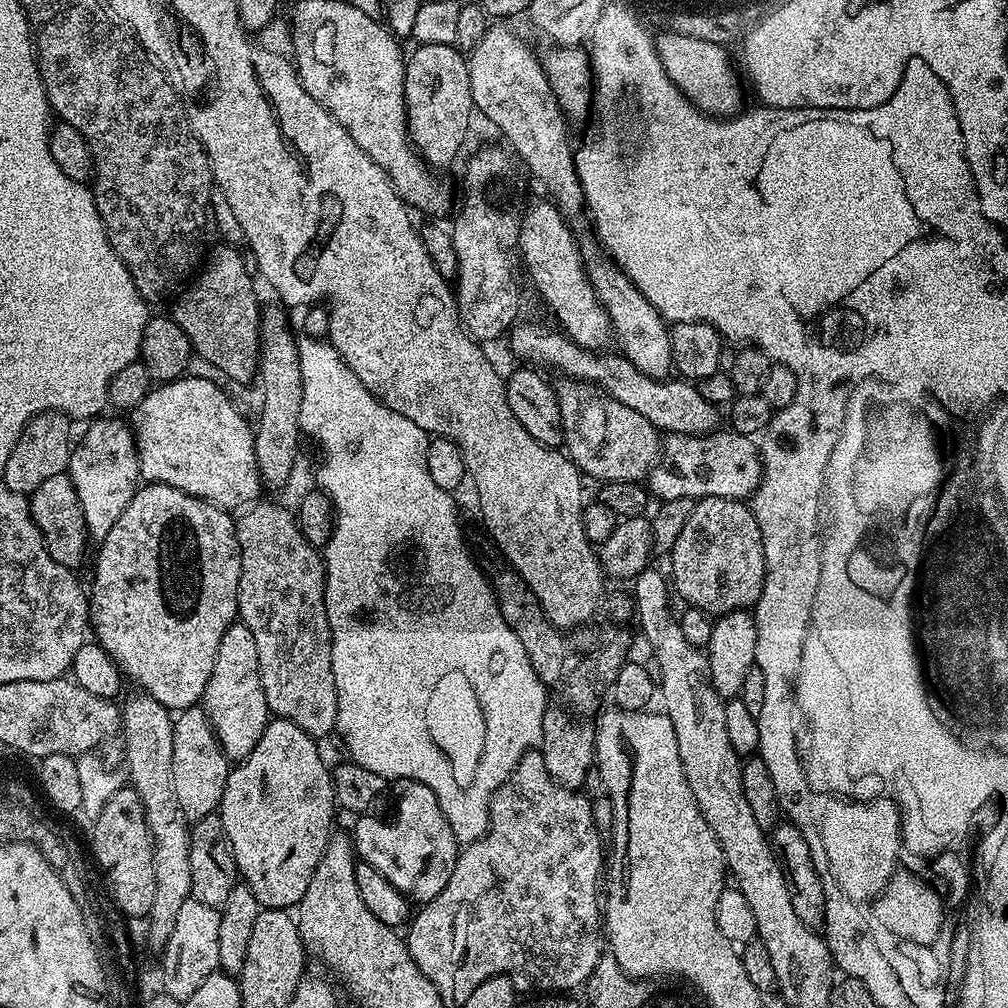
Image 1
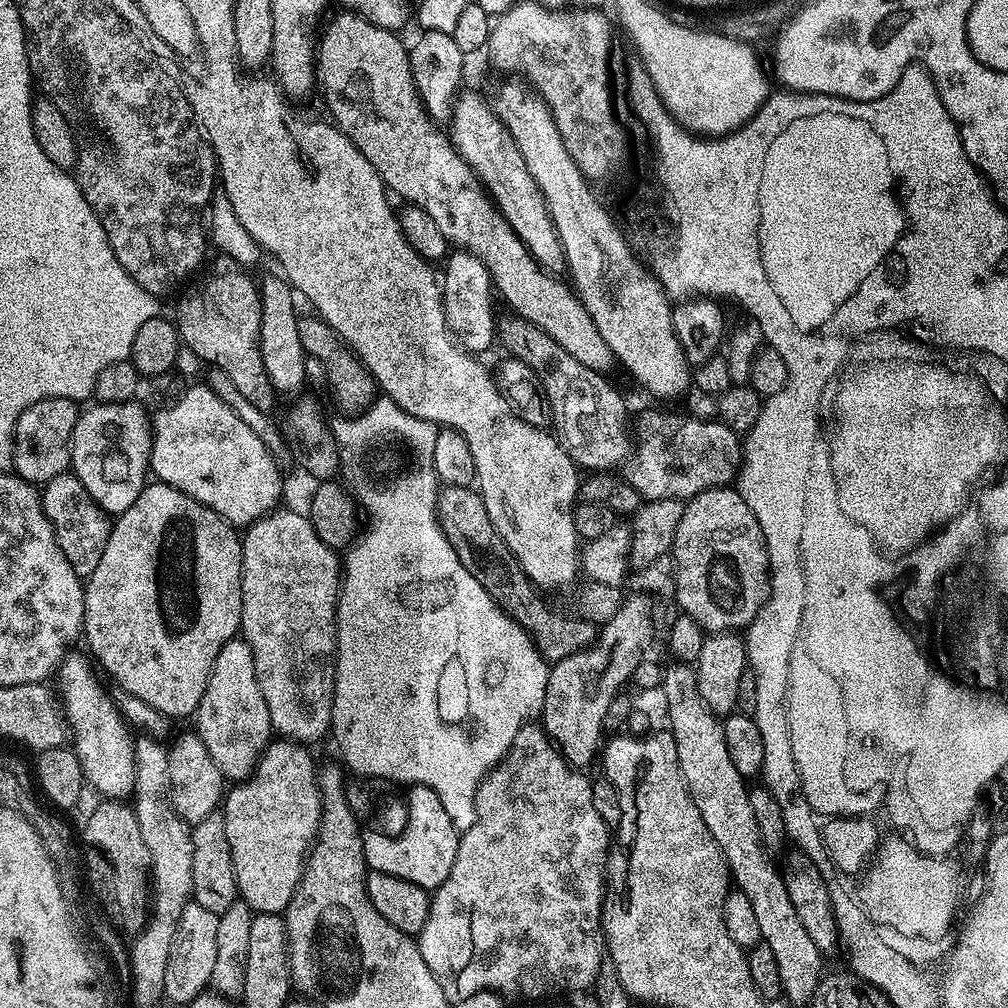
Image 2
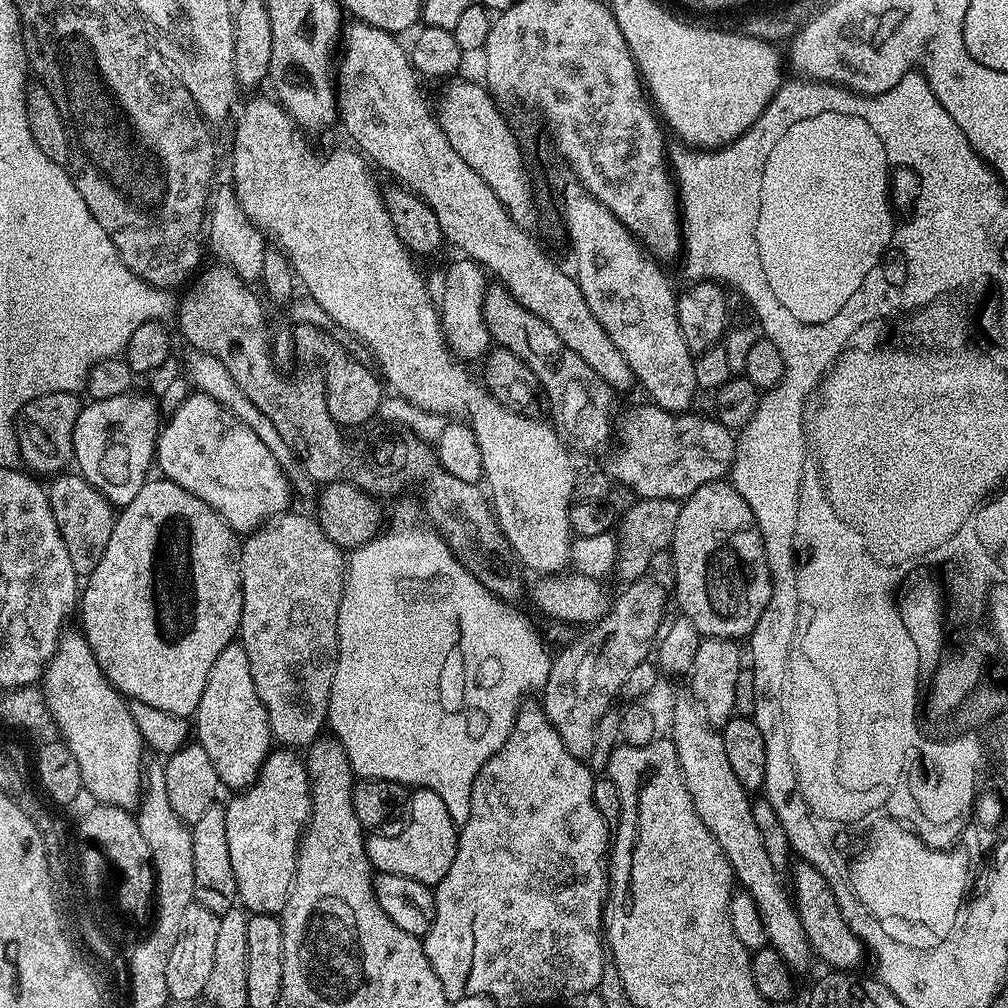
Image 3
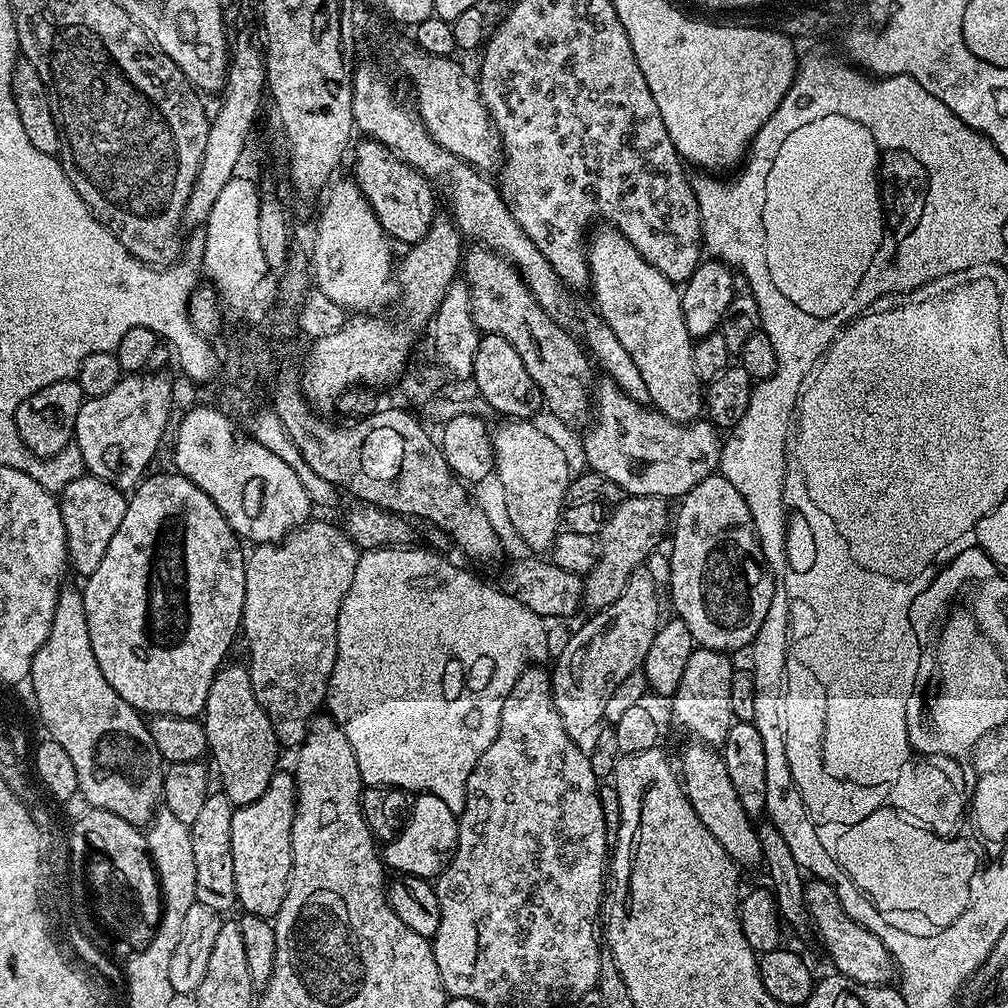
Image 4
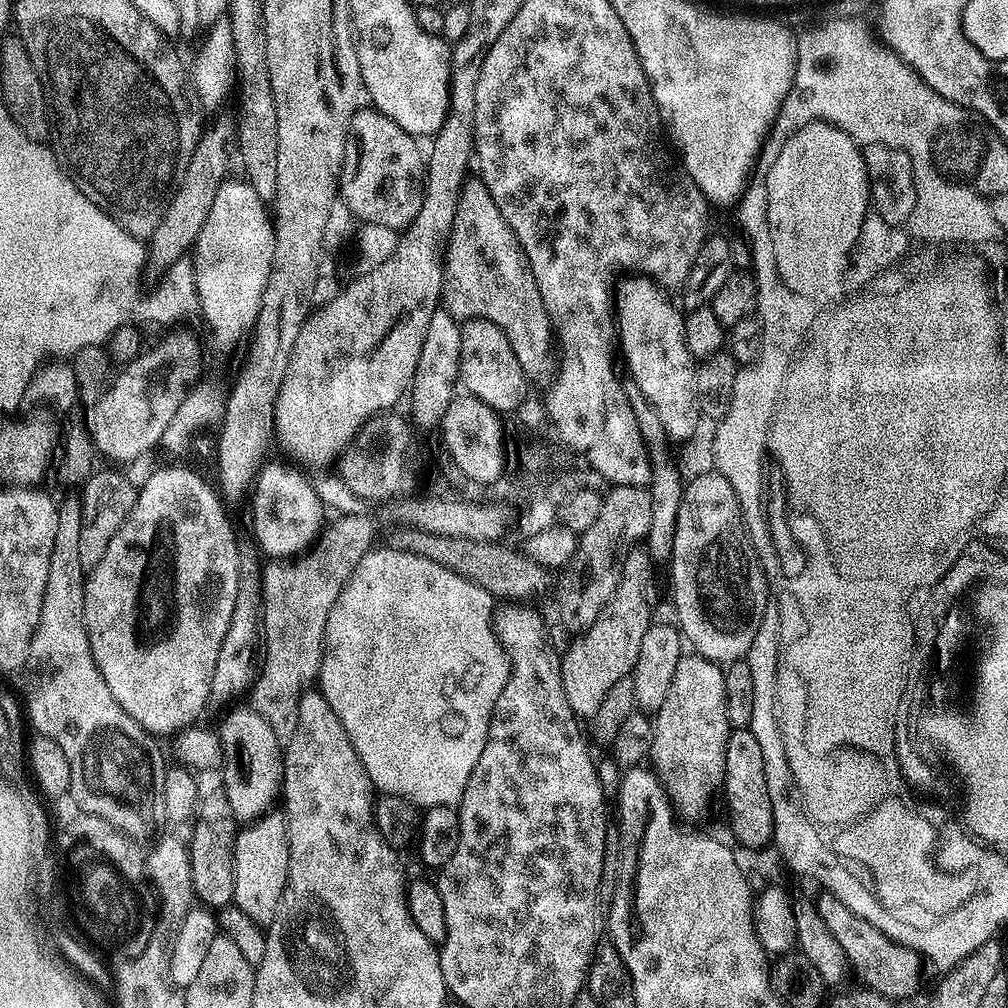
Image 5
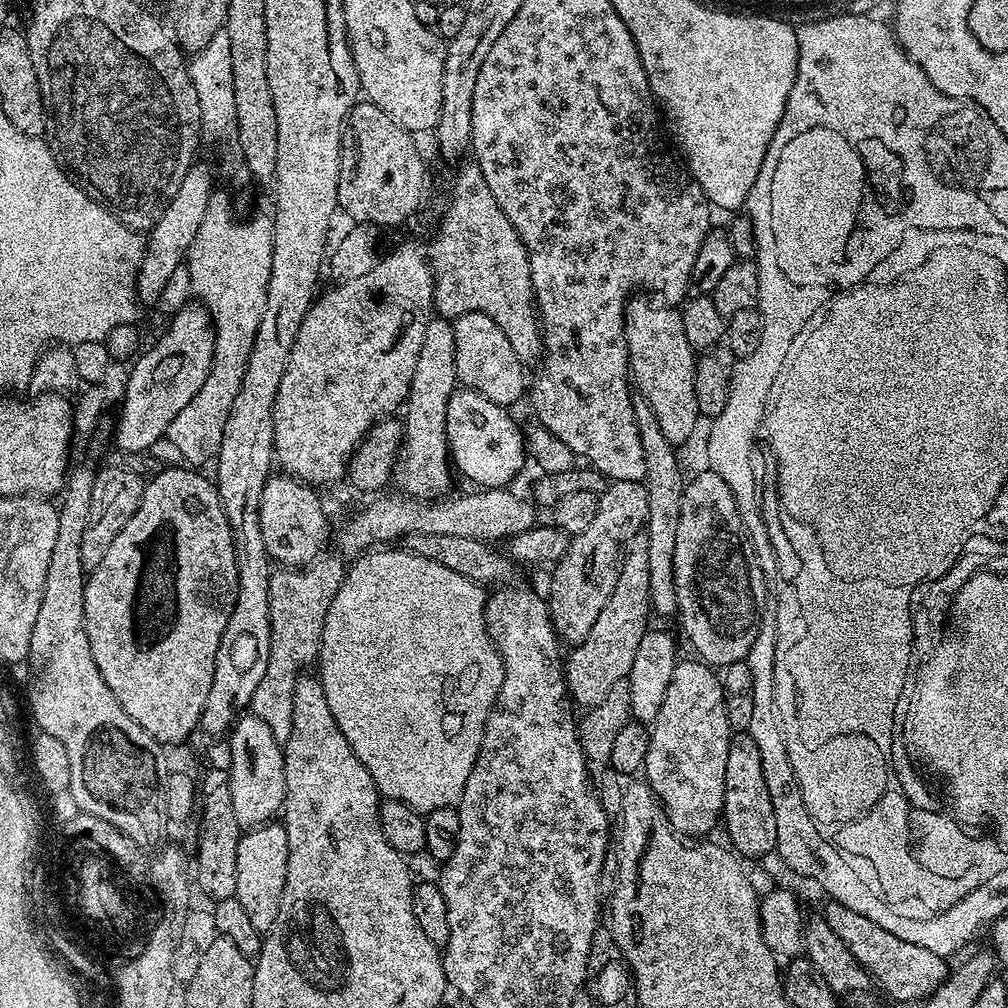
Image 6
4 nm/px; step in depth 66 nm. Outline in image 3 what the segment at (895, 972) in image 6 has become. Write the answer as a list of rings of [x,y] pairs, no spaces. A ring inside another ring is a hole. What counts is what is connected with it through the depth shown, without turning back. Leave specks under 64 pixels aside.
[[[797,859],[791,865],[790,895],[796,906],[796,913],[802,922],[802,930],[806,930],[806,938],[810,942],[813,953],[820,956],[832,970],[856,970],[860,959],[866,956],[866,949],[860,939],[850,930],[848,923],[844,921],[844,915],[840,910],[841,901],[836,900],[832,893],[829,877],[824,876],[810,862]]]

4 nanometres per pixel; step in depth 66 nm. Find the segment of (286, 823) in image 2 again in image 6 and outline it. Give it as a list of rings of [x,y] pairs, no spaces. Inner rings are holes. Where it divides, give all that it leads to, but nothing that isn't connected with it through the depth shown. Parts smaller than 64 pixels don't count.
[[[269,822],[258,828],[247,829],[238,842],[238,886],[235,899],[242,902],[242,910],[250,918],[250,926],[261,934],[269,932],[274,926],[274,918],[278,918],[278,906],[282,898],[282,890],[286,886],[286,870],[288,869],[288,839],[283,823]]]

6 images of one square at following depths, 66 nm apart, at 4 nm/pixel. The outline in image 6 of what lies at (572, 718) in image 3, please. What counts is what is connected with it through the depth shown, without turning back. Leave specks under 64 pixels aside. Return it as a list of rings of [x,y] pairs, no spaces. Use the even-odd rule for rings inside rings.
[[[637,534],[627,541],[622,552],[618,582],[614,582],[614,594],[610,594],[610,602],[606,602],[606,606],[602,606],[602,614],[598,614],[598,622],[594,622],[594,626],[590,626],[590,634],[586,634],[584,641],[571,649],[572,653],[569,656],[567,653],[568,694],[577,705],[581,704],[581,709],[587,710],[598,706],[602,702],[602,698],[606,698],[606,694],[610,694],[610,686],[614,686],[614,682],[628,679],[630,670],[634,666],[634,653],[642,642],[642,634],[649,631],[648,612],[650,613],[652,599],[650,598],[650,557],[646,555],[647,546],[648,538],[644,534]]]

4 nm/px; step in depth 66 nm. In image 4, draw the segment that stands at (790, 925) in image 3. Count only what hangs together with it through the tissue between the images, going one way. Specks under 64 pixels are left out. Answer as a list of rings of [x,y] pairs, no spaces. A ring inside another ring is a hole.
[[[688,742],[684,748],[684,753],[678,760],[678,772],[682,777],[684,792],[688,796],[690,806],[698,814],[702,826],[714,834],[714,838],[726,850],[726,854],[737,865],[744,864],[759,865],[762,860],[762,846],[758,842],[756,824],[753,817],[742,810],[742,802],[738,798],[737,791],[734,790],[734,782],[730,782],[730,774],[726,771],[726,762],[723,755],[715,747],[699,742]]]

